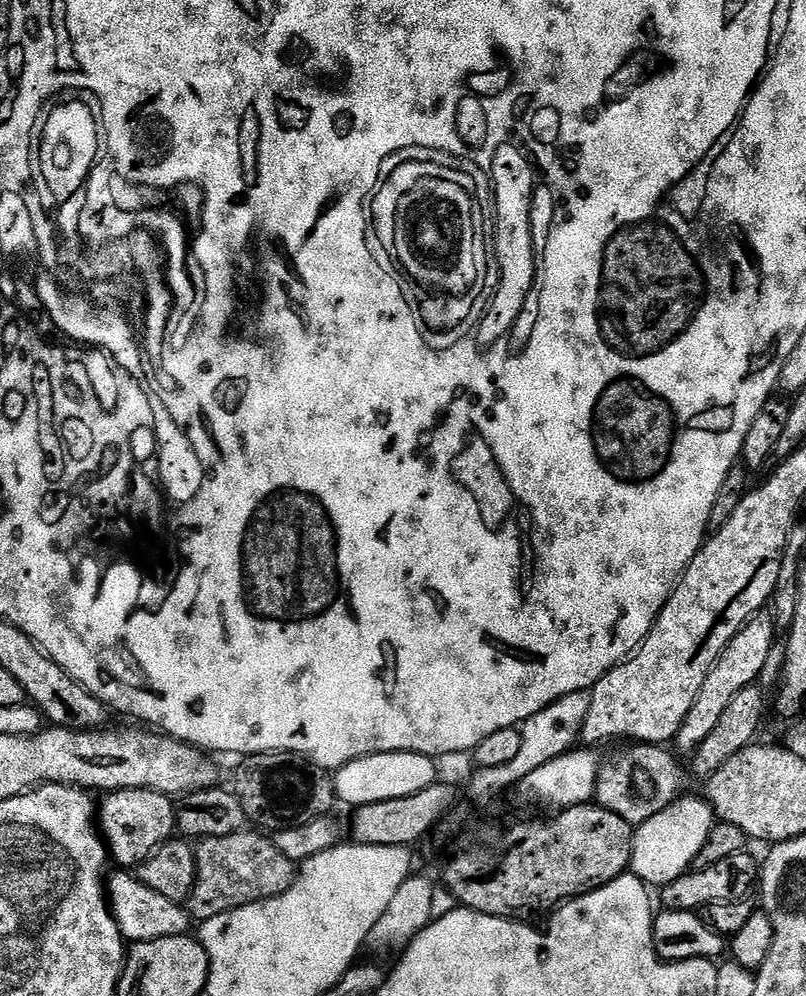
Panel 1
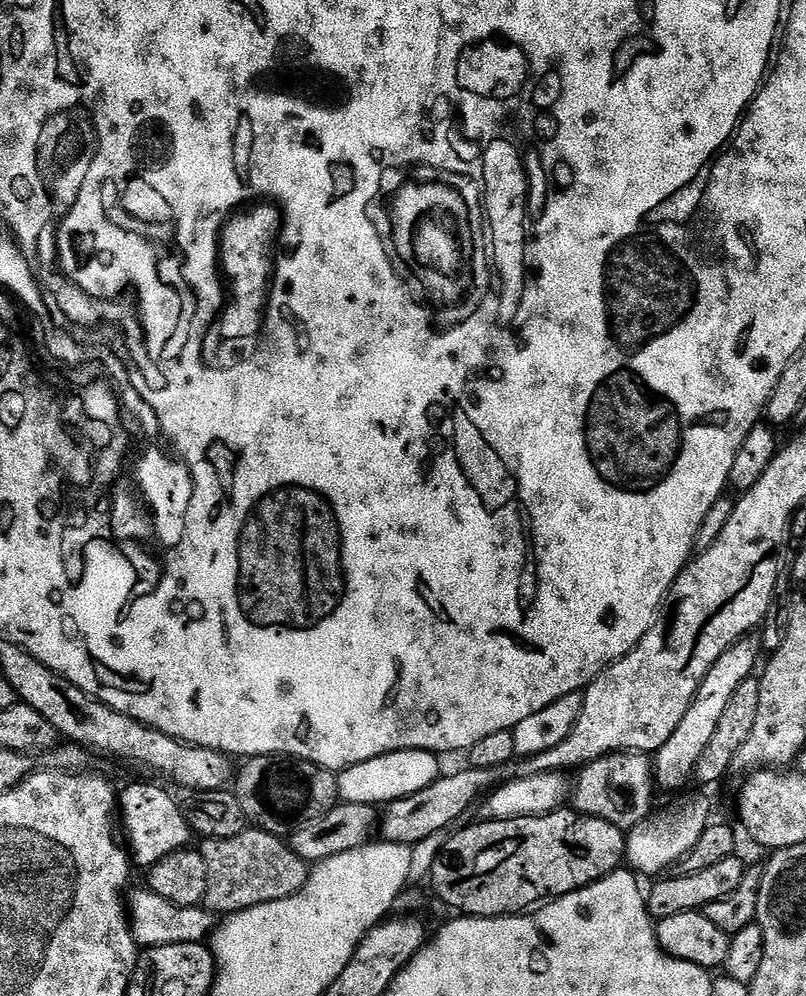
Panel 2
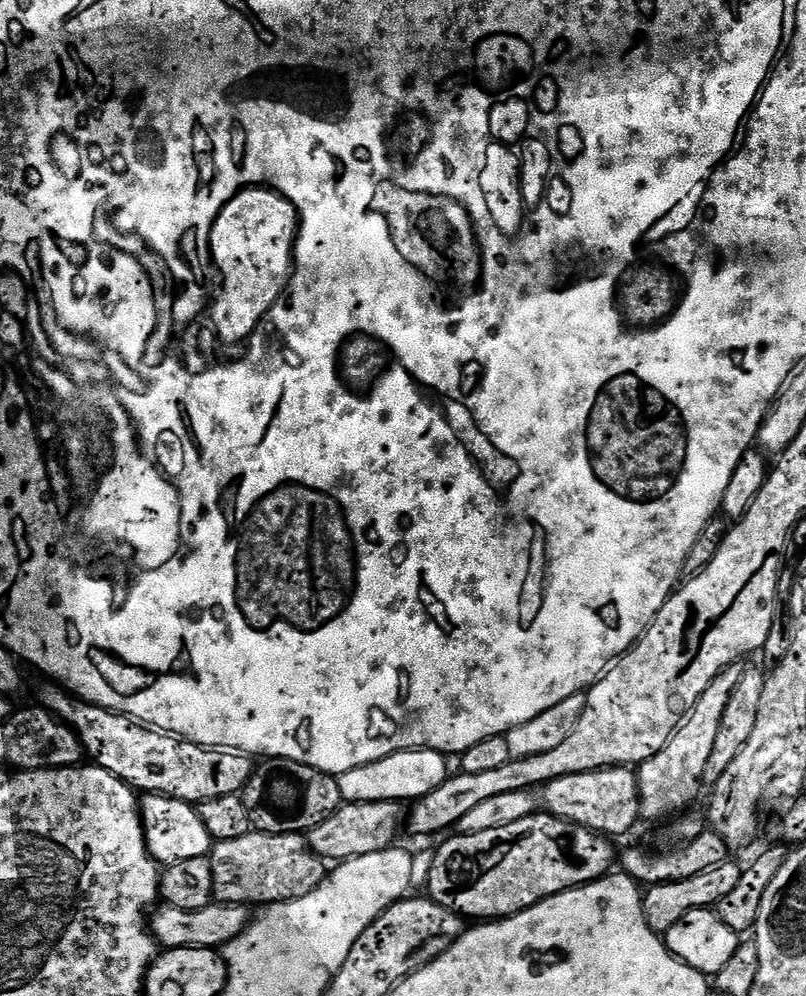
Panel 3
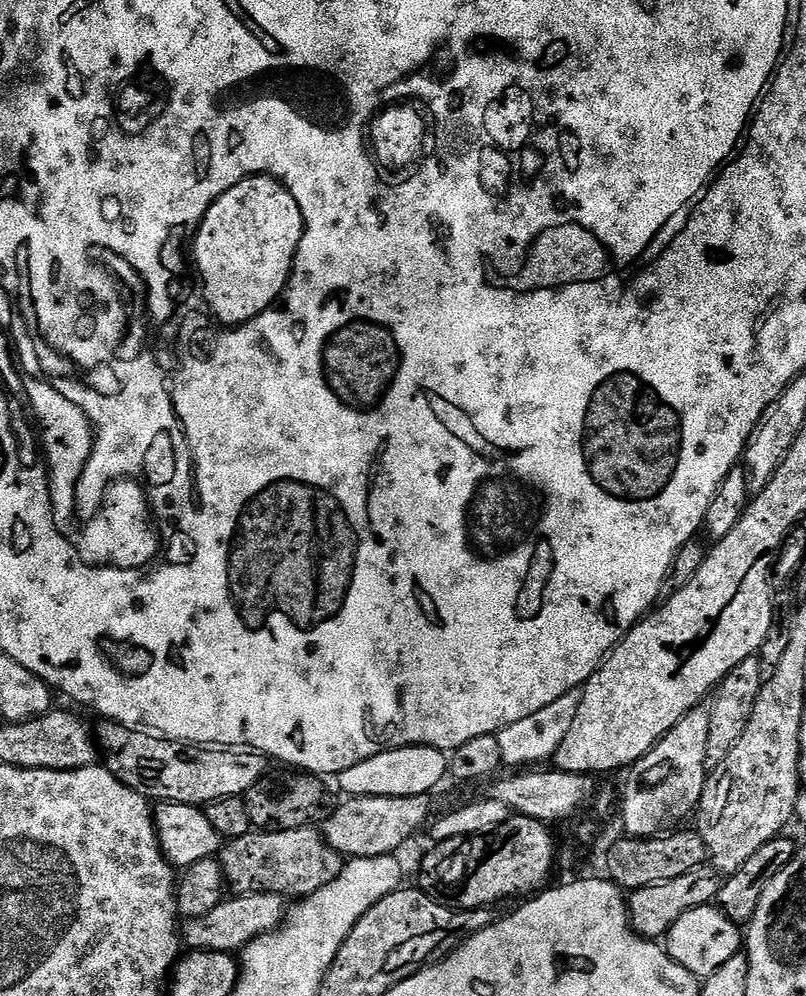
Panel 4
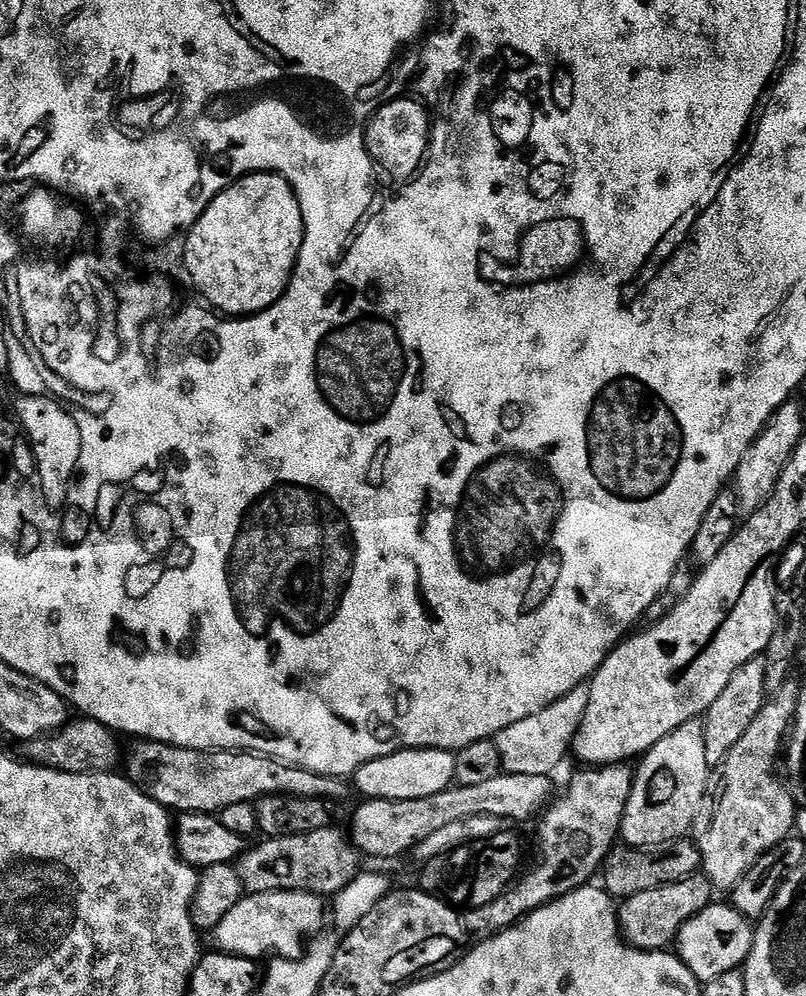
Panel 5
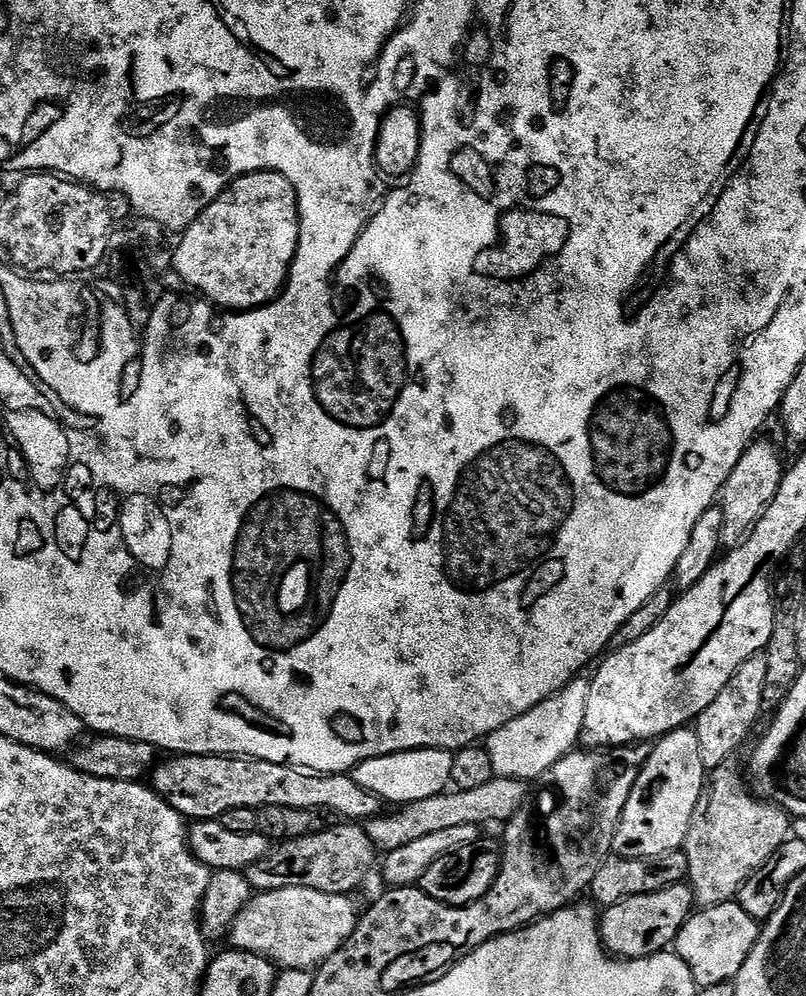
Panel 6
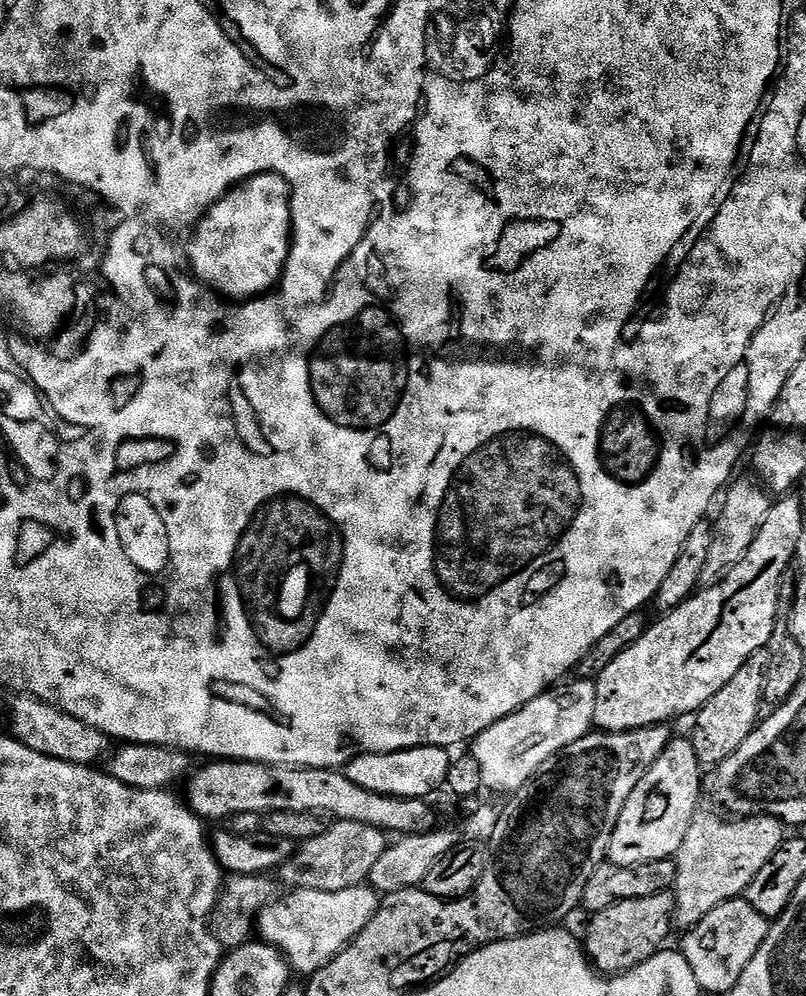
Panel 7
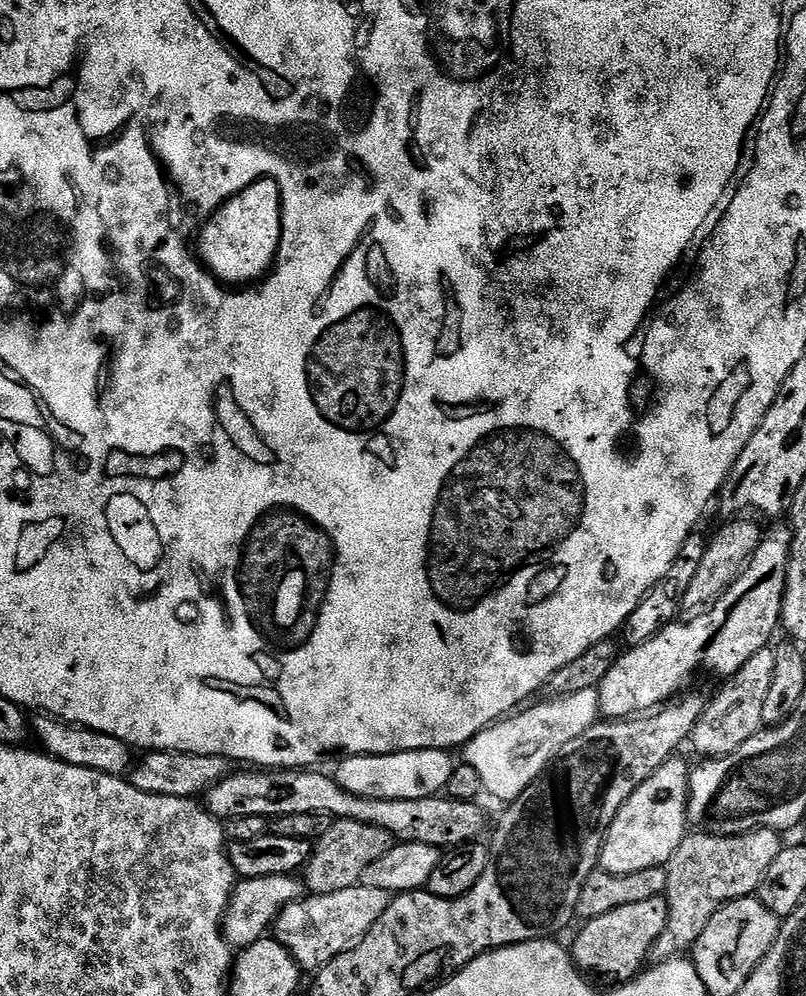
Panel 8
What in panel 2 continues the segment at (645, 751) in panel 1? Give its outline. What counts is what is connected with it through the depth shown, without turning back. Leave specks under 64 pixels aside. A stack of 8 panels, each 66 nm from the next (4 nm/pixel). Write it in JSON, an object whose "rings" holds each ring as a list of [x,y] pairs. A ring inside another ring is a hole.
{"rings":[[[612,752],[609,756],[584,765],[577,776],[580,777],[574,780],[574,791],[570,796],[575,811],[602,818],[625,830],[638,826],[638,822],[645,820],[654,811],[652,795],[658,792],[658,785],[654,779],[653,761],[647,755],[639,752]]]}

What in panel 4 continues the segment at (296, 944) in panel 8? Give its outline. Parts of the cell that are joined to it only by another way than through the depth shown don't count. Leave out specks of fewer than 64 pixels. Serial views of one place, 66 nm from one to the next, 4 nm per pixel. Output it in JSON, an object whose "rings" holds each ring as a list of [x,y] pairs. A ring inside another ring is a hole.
{"rings":[[[272,894],[233,895],[225,898],[206,918],[194,918],[187,921],[182,928],[182,940],[189,949],[198,952],[239,953],[252,940],[276,931],[286,919],[285,897]]]}

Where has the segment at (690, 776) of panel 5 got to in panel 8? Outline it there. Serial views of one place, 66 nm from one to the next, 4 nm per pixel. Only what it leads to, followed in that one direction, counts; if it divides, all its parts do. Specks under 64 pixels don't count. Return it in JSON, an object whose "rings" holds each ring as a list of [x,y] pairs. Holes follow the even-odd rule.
{"rings":[[[681,758],[667,760],[618,810],[614,822],[608,827],[608,838],[604,842],[604,849],[600,855],[600,868],[617,876],[618,874],[634,874],[638,870],[650,870],[667,865],[672,855],[678,850],[678,846],[684,841],[689,831],[688,823],[688,778],[690,775],[690,764]]]}

